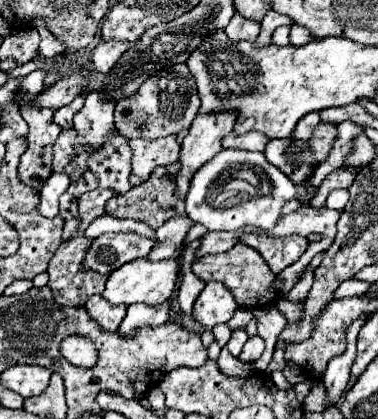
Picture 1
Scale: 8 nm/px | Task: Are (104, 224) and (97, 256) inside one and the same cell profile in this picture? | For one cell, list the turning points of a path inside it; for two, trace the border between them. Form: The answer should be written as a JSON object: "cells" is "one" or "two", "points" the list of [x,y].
{"cells":"two","points":[[93,239],[96,239],[98,238],[98,236],[107,233],[133,232],[139,234],[140,236],[151,238],[155,241]]}

